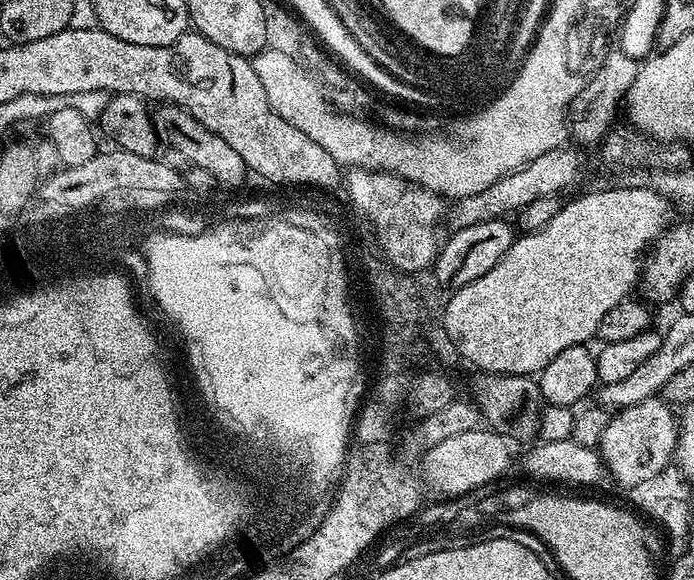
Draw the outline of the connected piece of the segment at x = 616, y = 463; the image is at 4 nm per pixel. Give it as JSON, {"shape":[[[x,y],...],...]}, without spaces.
{"shape":[[[653,398],[650,400],[647,400],[646,402],[638,402],[638,406],[630,406],[629,408],[622,408],[619,409],[609,419],[608,425],[606,426],[606,430],[602,434],[602,438],[600,439],[599,445],[598,445],[598,453],[600,456],[600,459],[604,462],[604,467],[606,469],[607,475],[609,477],[613,476],[614,479],[617,480],[618,483],[621,484],[624,488],[636,488],[639,486],[639,484],[648,484],[651,482],[652,479],[655,478],[655,476],[660,476],[663,474],[664,471],[668,468],[668,463],[673,463],[675,454],[676,454],[676,445],[678,443],[678,416],[675,411],[671,407],[669,407],[668,404],[664,402],[664,400],[660,398]]]}

